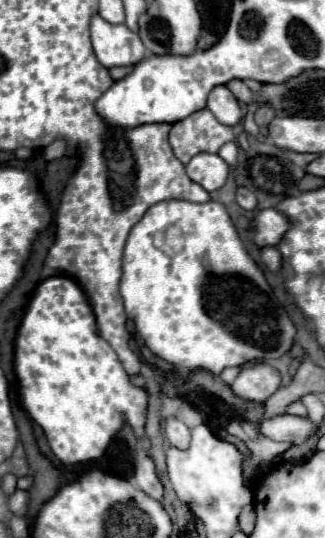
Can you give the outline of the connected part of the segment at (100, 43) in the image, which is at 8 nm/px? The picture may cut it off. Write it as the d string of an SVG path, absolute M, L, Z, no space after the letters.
M93 16L91 20L91 44L105 68L133 66L147 54L137 32L125 24L109 24L101 16Z

